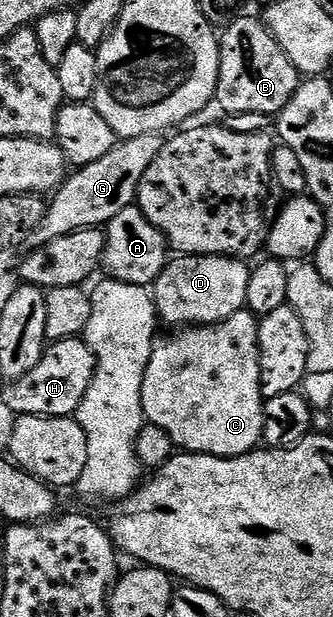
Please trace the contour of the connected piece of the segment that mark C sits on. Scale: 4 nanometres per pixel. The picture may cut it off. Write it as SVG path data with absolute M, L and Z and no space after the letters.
M243 309L221 323L212 323L209 327L187 327L154 342L151 361L143 377L143 413L148 422L171 437L174 448L195 455L230 459L247 454L262 442L265 400L261 397L258 322L258 316Z

